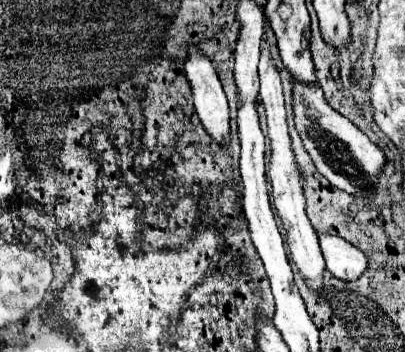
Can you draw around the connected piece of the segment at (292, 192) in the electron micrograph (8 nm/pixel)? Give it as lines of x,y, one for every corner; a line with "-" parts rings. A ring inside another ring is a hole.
262,41
262,55
260,55
260,101
266,109
266,121
268,121
268,139
272,145
272,157
270,157
270,167
268,167
268,177
272,185
272,197
276,211
282,219
282,225
288,233
288,247
292,255
292,263
298,267
300,275
304,277
304,283
310,287
310,291
318,293
322,289
322,277
326,271
322,251
318,245
318,235
312,229
306,211
304,211
304,193
302,193
302,183
300,183
300,173
298,165
294,159
290,135
288,135
288,125
286,125
286,111
284,111
284,99
282,99
282,83
280,75
274,67
274,61
270,57
270,47
266,41

